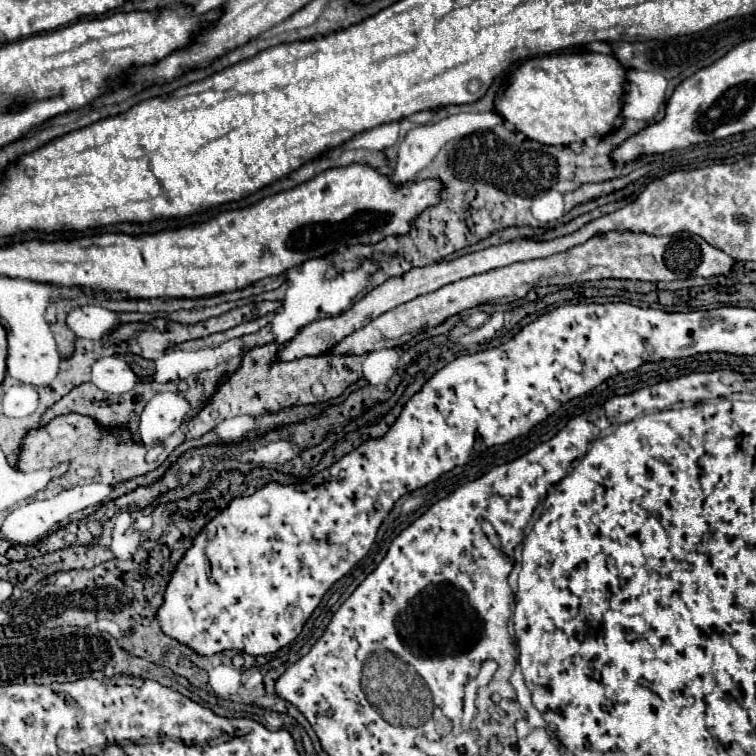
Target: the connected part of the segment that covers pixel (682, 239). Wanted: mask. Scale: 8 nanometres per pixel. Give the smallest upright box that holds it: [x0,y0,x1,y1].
[327,233,735,355]

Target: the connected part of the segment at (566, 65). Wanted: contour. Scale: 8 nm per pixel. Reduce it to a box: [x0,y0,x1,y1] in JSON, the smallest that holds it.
[495,52,625,145]

